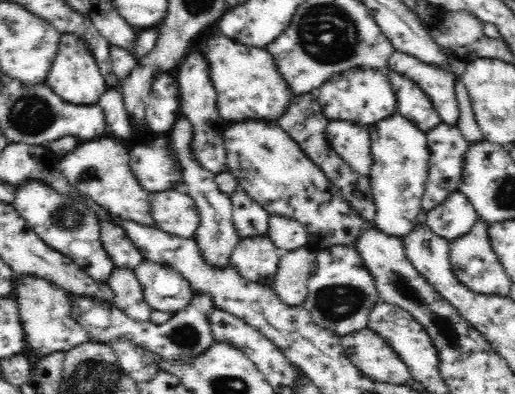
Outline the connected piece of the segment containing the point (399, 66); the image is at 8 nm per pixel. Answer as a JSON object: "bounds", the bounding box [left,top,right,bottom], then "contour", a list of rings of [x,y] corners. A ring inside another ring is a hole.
{"bounds":[384,51,460,125],"contour":[[[394,51],[384,70],[403,75],[413,81],[431,99],[432,105],[442,118],[442,122],[456,125],[460,106],[455,93],[455,74],[439,67],[425,64],[415,56]]]}

